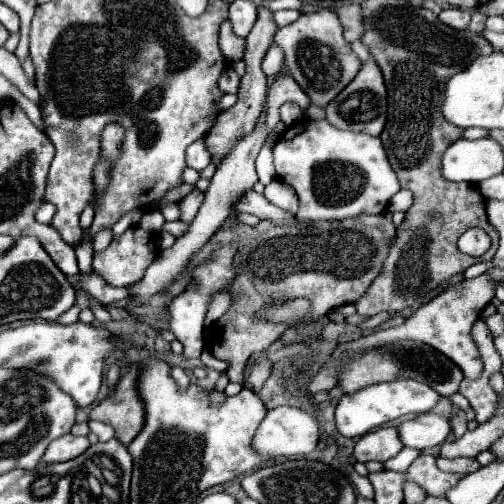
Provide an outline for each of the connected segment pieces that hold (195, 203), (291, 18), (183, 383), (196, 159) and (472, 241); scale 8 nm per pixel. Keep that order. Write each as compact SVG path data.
M194 189L190 195L186 195L180 201L180 209L182 209L182 217L180 219L186 221L186 223L190 223L196 217L196 213L198 213L198 209L202 205L202 199L204 199L204 193L198 191L198 189Z
M276 11L274 15L272 15L272 19L274 19L274 23L278 25L278 27L284 27L284 25L290 25L290 23L294 23L296 19L300 17L300 11Z
M172 367L170 375L172 375L172 378L176 381L181 391L186 390L191 383L190 377L186 374L185 370L180 367Z
M196 141L196 143L192 143L192 145L186 149L186 163L188 163L188 167L198 169L198 171L202 171L202 169L210 163L208 149L206 149L204 141Z
M472 227L458 239L458 249L470 257L480 257L489 248L489 236L480 227Z

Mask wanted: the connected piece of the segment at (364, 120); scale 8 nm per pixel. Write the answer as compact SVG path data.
M368 59L362 65L360 73L342 89L342 93L338 93L338 97L334 101L330 101L324 107L324 111L326 111L326 121L338 129L360 131L360 133L378 137L386 123L386 107L388 107L388 101L386 101L382 73L378 71L378 65L374 63L374 59Z

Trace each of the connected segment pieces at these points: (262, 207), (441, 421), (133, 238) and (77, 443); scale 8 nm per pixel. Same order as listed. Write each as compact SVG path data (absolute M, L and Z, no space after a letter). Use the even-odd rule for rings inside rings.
M248 191L244 193L244 197L240 197L240 201L236 201L236 205L232 205L234 213L250 213L250 215L258 215L260 219L270 219L274 223L282 223L286 219L292 217L292 213L274 207L272 203L268 203L262 195L258 195L256 191Z
M424 413L414 419L404 421L398 427L400 441L404 447L412 449L428 449L436 447L446 441L450 433L450 419L444 415L434 415L434 413Z
M130 227L124 235L116 237L106 251L94 255L94 273L100 275L112 287L128 287L140 281L140 277L144 277L148 265L154 259L156 259L156 249L154 249L152 235L140 227Z
M64 435L52 441L44 453L46 463L60 463L60 461L70 461L78 455L82 455L90 447L88 437L74 437L74 435Z

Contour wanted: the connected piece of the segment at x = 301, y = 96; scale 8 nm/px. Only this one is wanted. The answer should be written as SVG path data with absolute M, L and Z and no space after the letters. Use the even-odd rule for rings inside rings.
M278 73L274 83L268 87L268 139L266 141L270 141L270 143L276 141L274 127L278 123L278 107L286 101L294 101L302 109L306 109L310 103L308 95L296 85L296 81L290 75Z

